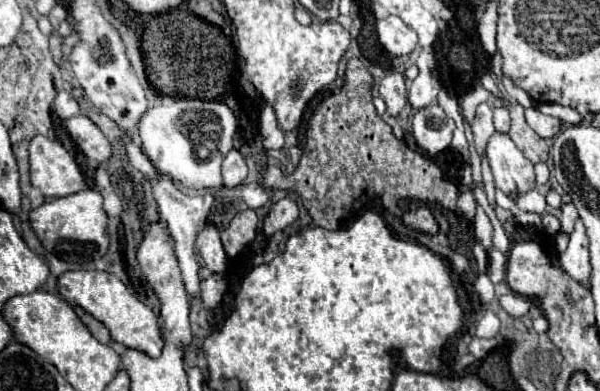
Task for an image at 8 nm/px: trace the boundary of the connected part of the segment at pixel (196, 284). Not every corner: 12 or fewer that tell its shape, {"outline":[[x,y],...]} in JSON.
{"outline":[[124,134],[128,160],[152,184],[184,286],[200,292],[196,236],[222,198],[188,196]]}

